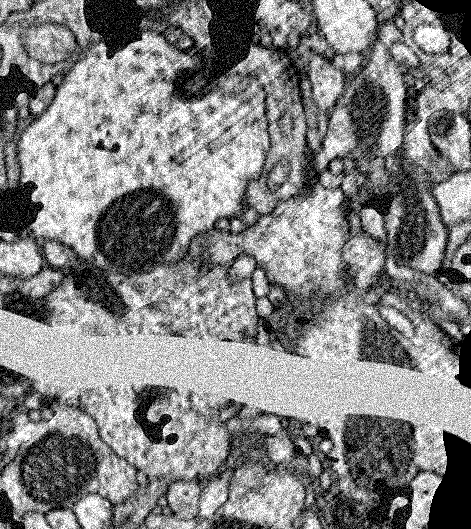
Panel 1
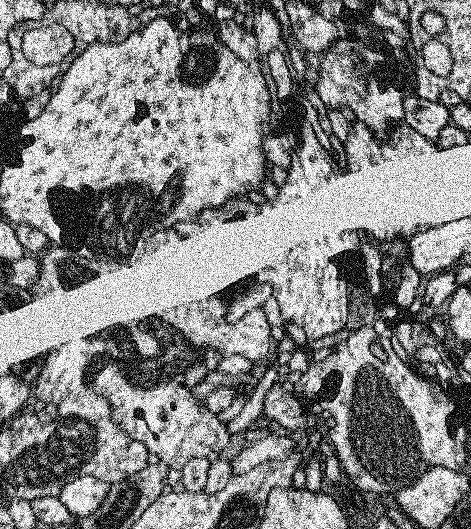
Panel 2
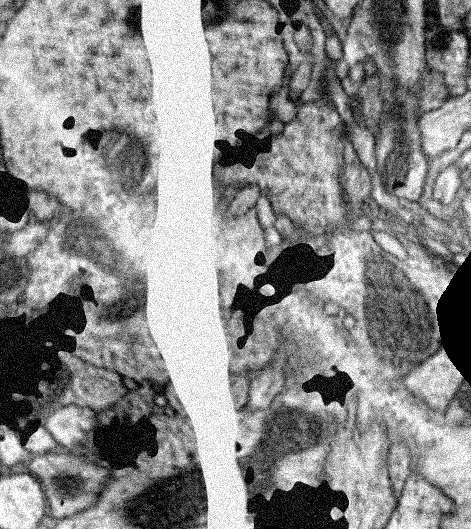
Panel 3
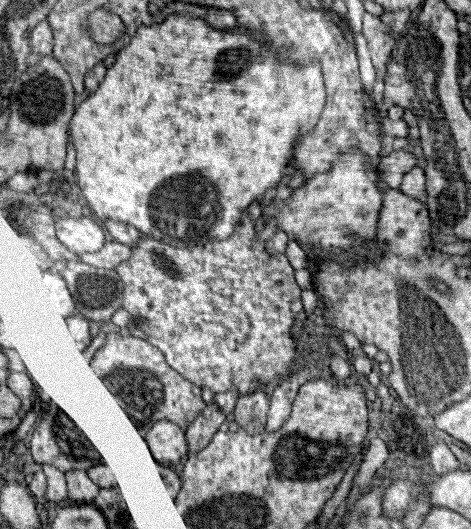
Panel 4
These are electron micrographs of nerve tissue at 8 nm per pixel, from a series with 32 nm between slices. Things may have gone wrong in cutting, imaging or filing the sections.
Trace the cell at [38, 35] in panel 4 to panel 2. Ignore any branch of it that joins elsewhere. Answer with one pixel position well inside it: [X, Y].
[1, 56]

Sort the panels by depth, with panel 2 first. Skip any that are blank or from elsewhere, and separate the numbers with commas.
2, 3, 1, 4

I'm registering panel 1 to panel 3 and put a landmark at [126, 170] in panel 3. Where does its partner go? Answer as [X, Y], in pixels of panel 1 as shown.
[157, 234]

